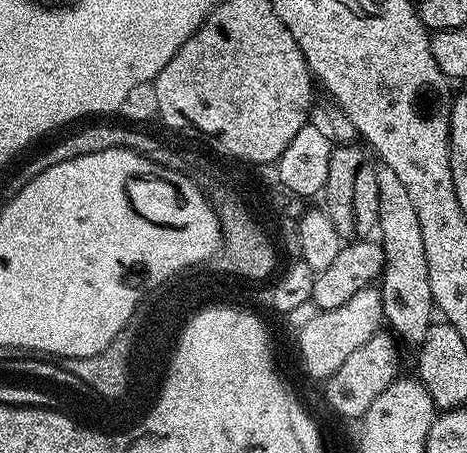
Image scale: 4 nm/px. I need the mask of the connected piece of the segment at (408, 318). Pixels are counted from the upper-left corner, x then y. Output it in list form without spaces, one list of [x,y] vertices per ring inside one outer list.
[[[379,166],[376,185],[380,185],[380,209],[376,231],[378,235],[382,234],[380,246],[384,260],[378,287],[382,317],[385,326],[391,332],[397,333],[403,344],[421,345],[430,328],[430,311],[435,310],[435,305],[428,281],[428,264],[425,260],[420,225],[417,223],[416,208],[408,198],[408,189],[404,189],[400,177],[396,177],[392,169]]]

